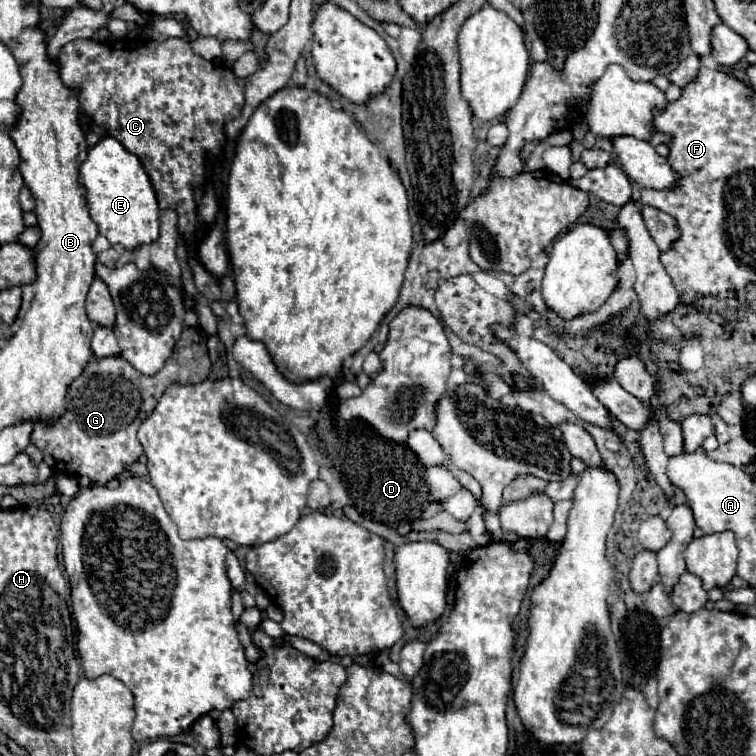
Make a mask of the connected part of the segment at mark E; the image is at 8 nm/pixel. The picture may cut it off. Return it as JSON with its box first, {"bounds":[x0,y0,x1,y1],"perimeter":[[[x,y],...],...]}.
{"bounds":[80,137,158,249],"perimeter":[[[104,137],[98,145],[88,151],[86,161],[80,165],[80,185],[86,191],[86,205],[92,221],[98,225],[112,245],[124,249],[136,249],[138,245],[154,243],[158,237],[158,215],[156,193],[140,159],[128,153],[114,137]]]}

